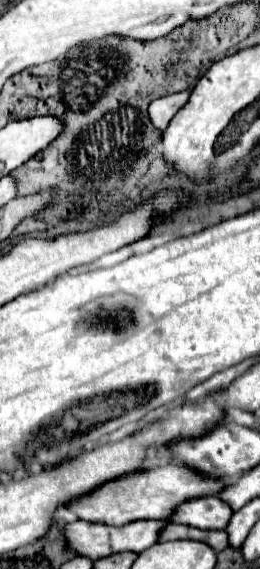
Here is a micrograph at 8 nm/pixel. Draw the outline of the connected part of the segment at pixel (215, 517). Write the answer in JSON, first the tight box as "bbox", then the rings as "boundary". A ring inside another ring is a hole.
{"bbox":[169,496,231,530],"boundary":[[[201,496],[179,504],[169,520],[201,530],[225,530],[231,516],[231,508],[217,496]]]}

